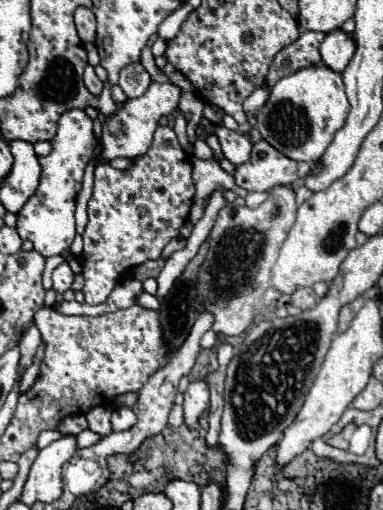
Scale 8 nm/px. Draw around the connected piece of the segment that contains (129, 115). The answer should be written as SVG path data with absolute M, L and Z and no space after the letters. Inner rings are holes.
M151 83L143 97L129 99L115 115L107 117L103 123L103 135L101 135L101 143L103 143L101 163L111 161L115 157L133 159L133 157L145 155L147 149L151 147L151 139L153 139L153 133L159 125L159 119L165 115L173 115L177 111L179 99L181 99L181 89L177 85L173 85L173 83Z

